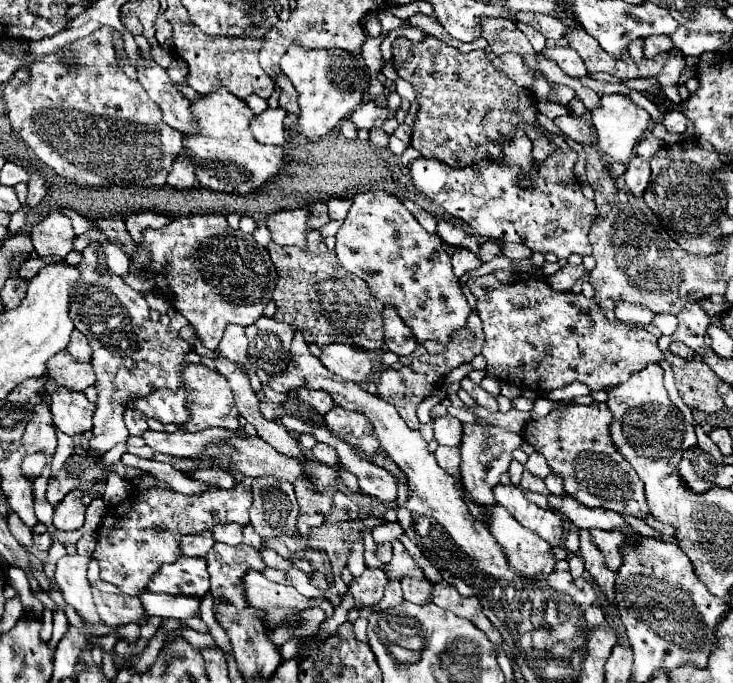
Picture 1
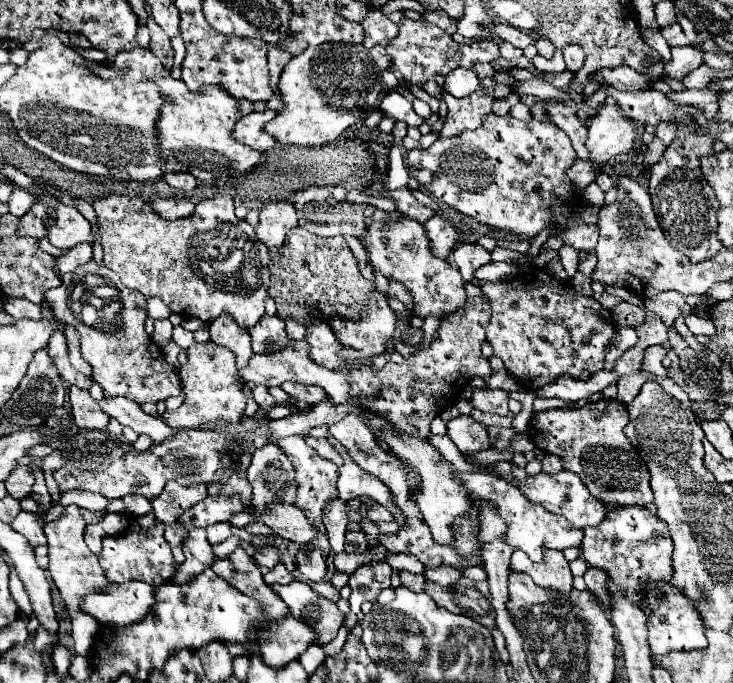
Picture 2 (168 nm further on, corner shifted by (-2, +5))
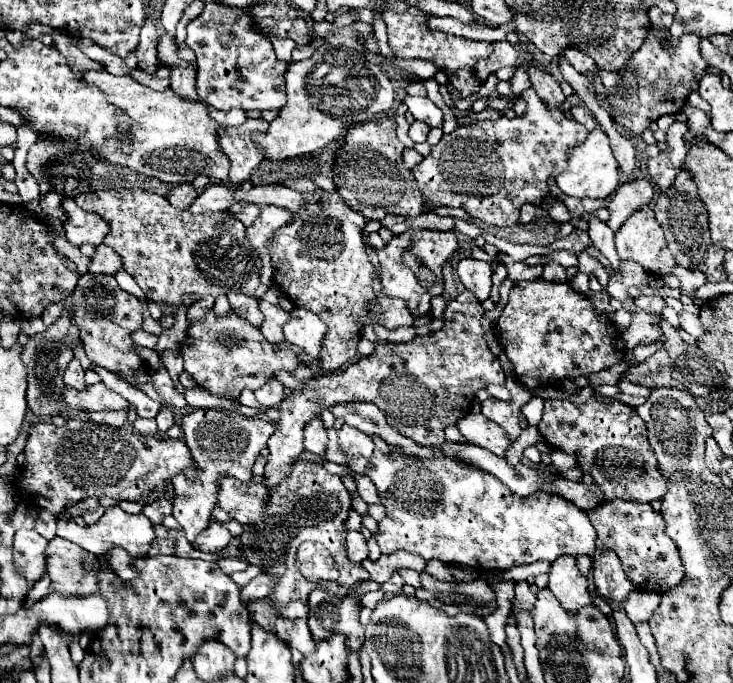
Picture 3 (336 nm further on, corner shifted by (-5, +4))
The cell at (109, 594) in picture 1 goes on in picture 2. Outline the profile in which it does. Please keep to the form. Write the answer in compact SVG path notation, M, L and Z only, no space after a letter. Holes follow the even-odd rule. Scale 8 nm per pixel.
M75 504L67 506L57 520L45 524L45 536L49 540L49 574L55 586L59 588L61 598L69 612L77 610L79 602L85 600L85 596L95 594L109 586L109 580L105 578L97 556L87 548L83 540L83 532L85 532L85 518L81 516L81 508Z

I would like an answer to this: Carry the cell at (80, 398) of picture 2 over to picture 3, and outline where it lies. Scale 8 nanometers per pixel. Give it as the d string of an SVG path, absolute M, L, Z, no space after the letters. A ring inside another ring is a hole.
M120 409L120 411L100 411L100 413L86 413L90 417L90 421L94 423L106 423L112 427L122 427L128 419L128 411Z

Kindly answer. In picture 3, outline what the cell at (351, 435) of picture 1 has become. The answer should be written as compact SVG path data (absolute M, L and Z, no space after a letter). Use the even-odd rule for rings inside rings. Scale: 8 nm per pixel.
M344 425L338 431L338 445L348 457L350 469L356 473L368 475L378 489L380 503L386 507L386 517L378 523L378 533L374 535L384 555L404 549L410 553L422 555L426 561L438 559L448 565L465 565L484 571L506 571L512 565L528 565L534 561L556 561L560 555L592 555L596 545L596 531L584 511L580 511L570 501L556 495L536 495L536 497L518 497L502 481L490 473L456 461L444 453L438 453L430 459L408 457L400 451L384 455L374 447L370 435Z

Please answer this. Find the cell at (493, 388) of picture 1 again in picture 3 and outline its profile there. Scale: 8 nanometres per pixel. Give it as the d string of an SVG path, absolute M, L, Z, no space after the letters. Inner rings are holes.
M470 413L458 423L458 429L468 443L484 447L498 457L504 457L506 449L510 447L508 437L504 437L504 429L500 429L494 421L486 419L484 415Z

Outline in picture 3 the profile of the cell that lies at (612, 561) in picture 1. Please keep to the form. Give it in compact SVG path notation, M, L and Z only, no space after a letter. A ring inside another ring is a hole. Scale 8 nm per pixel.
M614 499L604 503L596 511L592 509L588 517L598 533L596 549L612 549L620 557L624 571L630 573L630 579L638 589L652 589L664 593L682 581L684 565L678 547L666 535L664 519L652 509L650 503Z

